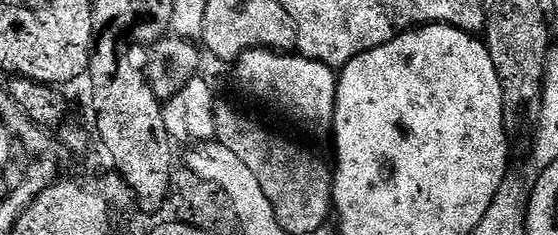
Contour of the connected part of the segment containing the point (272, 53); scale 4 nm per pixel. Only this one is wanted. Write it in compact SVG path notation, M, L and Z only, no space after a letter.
M248 49L235 62L236 77L252 97L281 109L292 121L305 125L312 133L324 133L336 120L336 83L338 73L333 66L324 65L292 51Z

